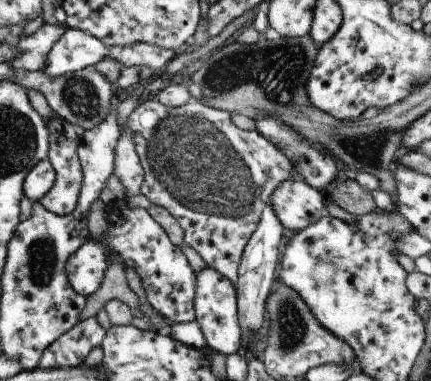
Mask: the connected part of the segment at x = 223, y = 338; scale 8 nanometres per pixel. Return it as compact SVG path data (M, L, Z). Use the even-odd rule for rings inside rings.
M203 268L197 273L197 288L195 290L196 322L205 336L207 348L219 354L231 355L244 351L241 343L241 324L239 324L238 300L235 286L223 277L217 270Z

